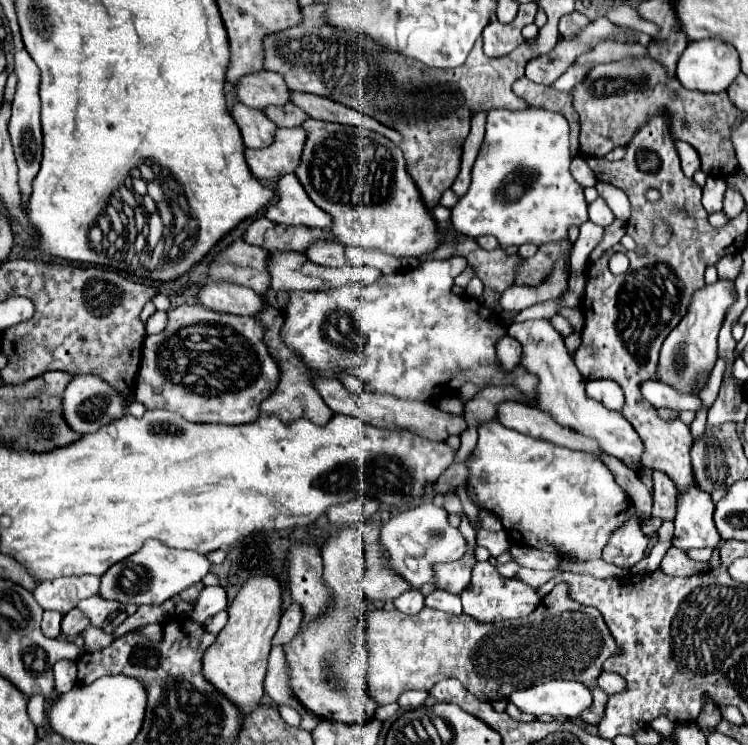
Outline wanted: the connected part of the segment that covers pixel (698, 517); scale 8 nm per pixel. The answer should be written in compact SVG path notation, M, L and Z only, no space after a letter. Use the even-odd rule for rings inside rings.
M695 487L679 493L673 545L677 549L717 549L721 535L715 527L713 511L715 505L709 493Z

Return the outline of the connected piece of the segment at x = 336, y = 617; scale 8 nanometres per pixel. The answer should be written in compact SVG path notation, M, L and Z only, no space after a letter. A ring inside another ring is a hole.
M331 529L331 535L321 547L321 557L325 563L323 583L333 593L333 603L325 613L321 613L321 617L303 623L299 629L301 633L297 633L291 643L283 645L289 665L289 685L299 703L319 719L363 725L375 717L375 709L379 705L371 699L365 681L351 681L347 665L343 665L349 659L355 643L359 643L359 637L355 637L355 633L351 631L363 629L361 623L365 621L365 613L369 611L365 595L359 589L359 583L367 571L365 545L359 529Z

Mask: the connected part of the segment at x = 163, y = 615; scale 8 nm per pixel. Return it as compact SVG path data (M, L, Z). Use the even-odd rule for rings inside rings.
M169 599L163 605L141 605L132 616L129 616L115 629L115 635L121 637L121 635L125 635L127 631L131 631L135 627L151 623L163 624L167 619L171 619L175 615L175 605L177 605L175 599Z

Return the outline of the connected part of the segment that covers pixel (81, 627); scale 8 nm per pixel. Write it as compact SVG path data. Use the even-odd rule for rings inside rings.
M75 607L75 609L71 609L67 615L63 615L61 633L63 633L65 637L77 637L77 635L81 635L89 625L91 625L89 617L83 615L83 613Z

